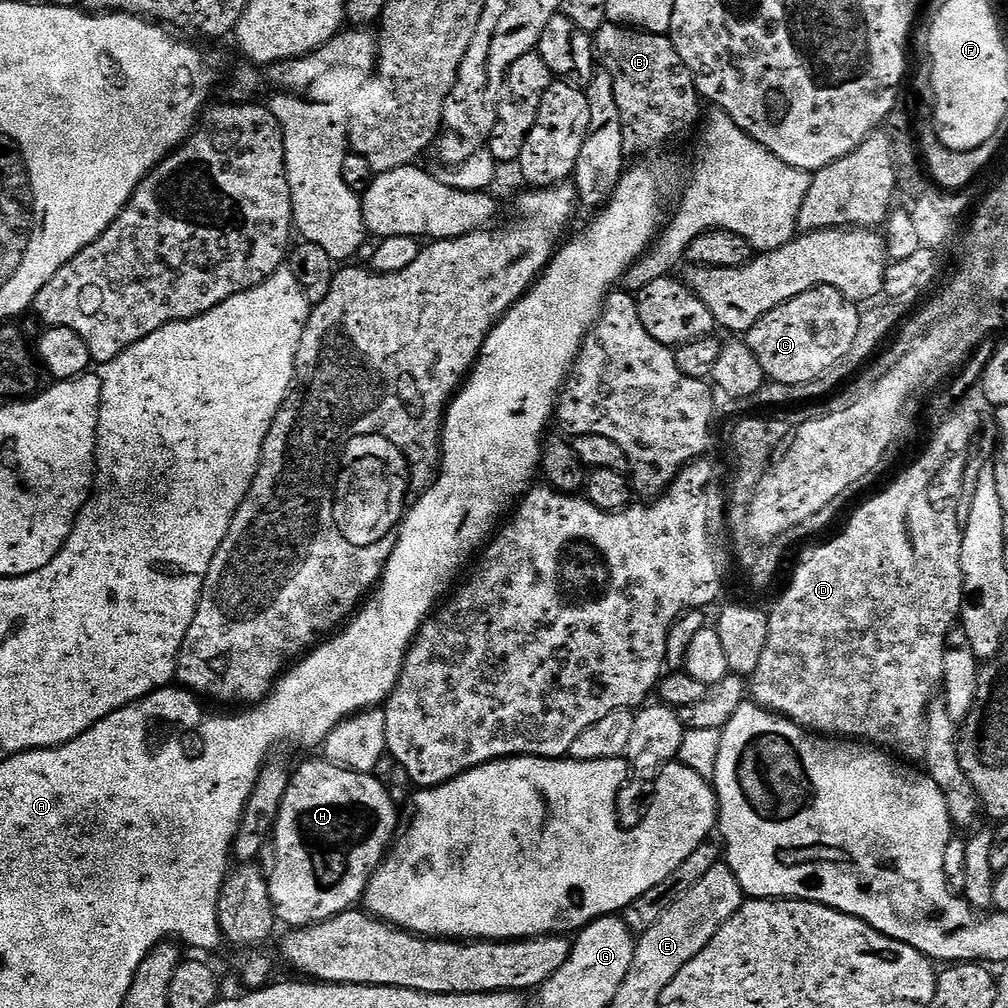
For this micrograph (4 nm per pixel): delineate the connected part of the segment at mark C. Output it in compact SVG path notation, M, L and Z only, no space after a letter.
M811 288L758 318L746 334L746 343L754 350L754 358L762 362L764 375L771 383L814 382L848 353L858 335L860 314L861 309L837 288Z

